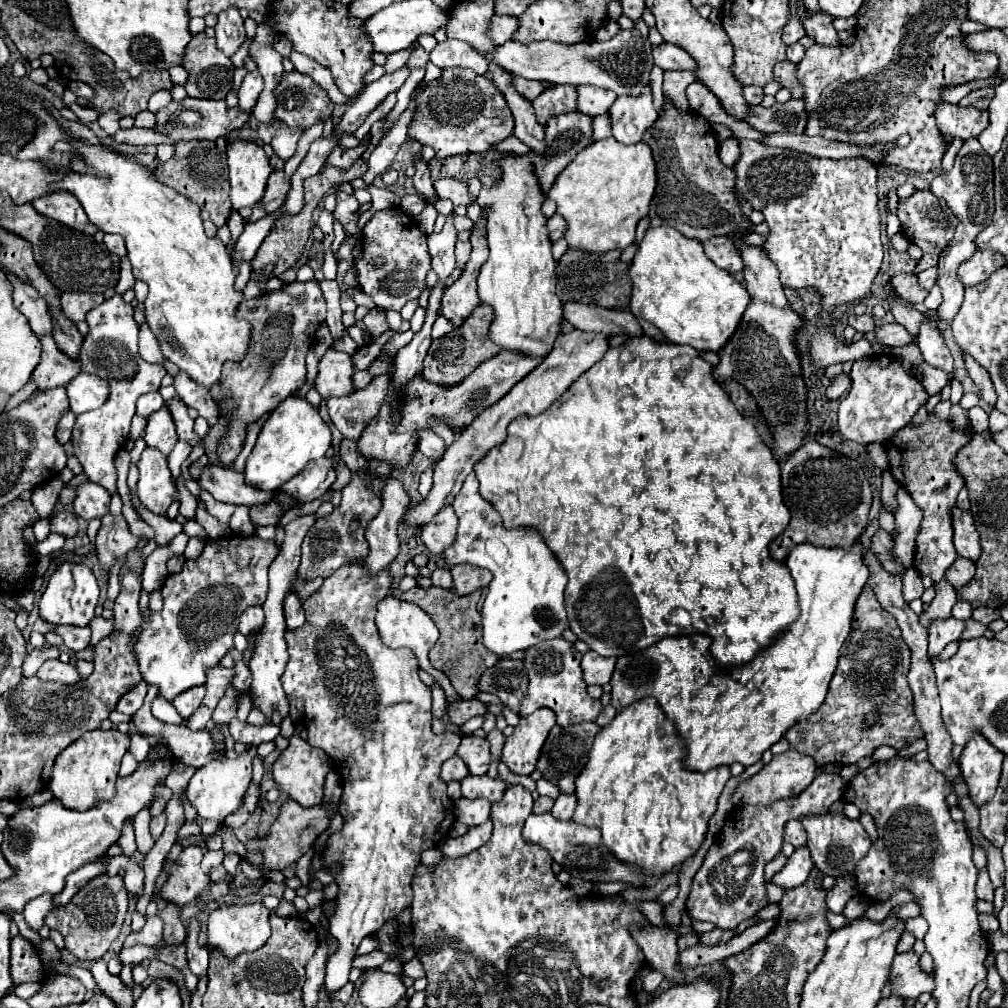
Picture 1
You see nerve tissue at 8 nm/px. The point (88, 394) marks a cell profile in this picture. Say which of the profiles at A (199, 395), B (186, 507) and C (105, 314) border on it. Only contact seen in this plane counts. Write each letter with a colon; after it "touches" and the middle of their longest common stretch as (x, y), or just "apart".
A: apart
B: apart
C: touches (108, 391)

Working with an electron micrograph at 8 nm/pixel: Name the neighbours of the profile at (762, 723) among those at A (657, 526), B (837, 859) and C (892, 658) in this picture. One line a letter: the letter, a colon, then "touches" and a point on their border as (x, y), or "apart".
A: touches (711, 640)
B: apart
C: touches (835, 668)

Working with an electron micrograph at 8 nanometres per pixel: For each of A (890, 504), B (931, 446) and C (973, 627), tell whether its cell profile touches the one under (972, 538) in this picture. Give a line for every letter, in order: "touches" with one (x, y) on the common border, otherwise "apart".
A: apart
B: touches (952, 532)
C: apart

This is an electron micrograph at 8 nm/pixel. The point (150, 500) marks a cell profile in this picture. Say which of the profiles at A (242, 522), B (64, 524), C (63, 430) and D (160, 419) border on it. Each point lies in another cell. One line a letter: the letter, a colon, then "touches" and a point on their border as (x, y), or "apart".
A: apart
B: apart
C: apart
D: touches (157, 449)

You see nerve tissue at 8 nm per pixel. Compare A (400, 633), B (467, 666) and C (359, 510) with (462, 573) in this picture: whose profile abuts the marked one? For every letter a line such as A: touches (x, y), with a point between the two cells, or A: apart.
A: apart
B: touches (467, 594)
C: apart

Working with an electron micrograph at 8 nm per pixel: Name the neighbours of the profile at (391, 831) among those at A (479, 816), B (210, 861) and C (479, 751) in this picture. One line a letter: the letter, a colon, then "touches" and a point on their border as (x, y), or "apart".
A: touches (453, 811)
B: apart
C: touches (458, 745)

